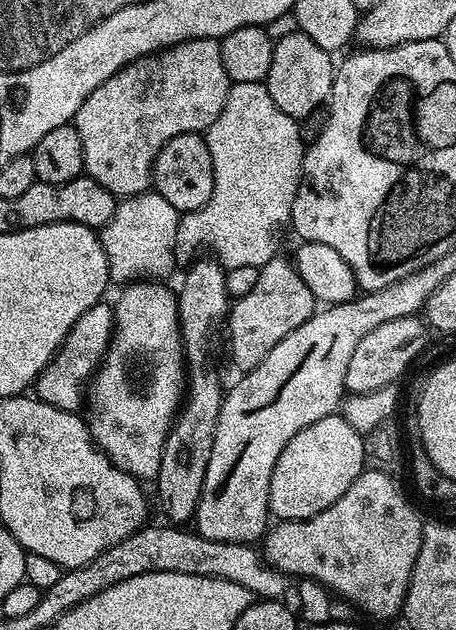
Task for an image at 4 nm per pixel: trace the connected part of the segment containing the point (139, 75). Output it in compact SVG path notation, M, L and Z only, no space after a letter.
M192 38L156 54L136 58L115 72L115 76L103 80L103 84L79 104L79 112L71 125L79 132L79 140L83 140L84 173L103 184L114 196L131 198L134 194L146 193L153 181L153 161L163 144L175 140L175 136L201 134L215 124L219 112L223 112L223 104L227 104L230 85L227 68L223 68L221 43L216 38Z

